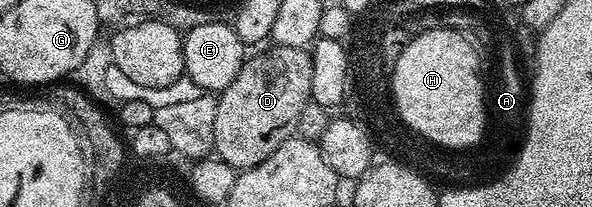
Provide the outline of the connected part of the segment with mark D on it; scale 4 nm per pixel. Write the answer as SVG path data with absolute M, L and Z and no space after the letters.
M272 45L269 48L269 51L264 51L261 55L254 56L253 59L252 56L245 58L238 77L234 77L234 81L230 81L230 85L226 85L226 89L219 92L216 100L214 151L222 161L226 161L226 165L237 169L253 167L262 161L266 161L266 157L270 157L270 153L274 153L274 149L278 149L278 145L282 145L287 139L293 138L298 125L298 117L302 117L302 109L312 97L312 90L310 89L311 54L302 47Z

